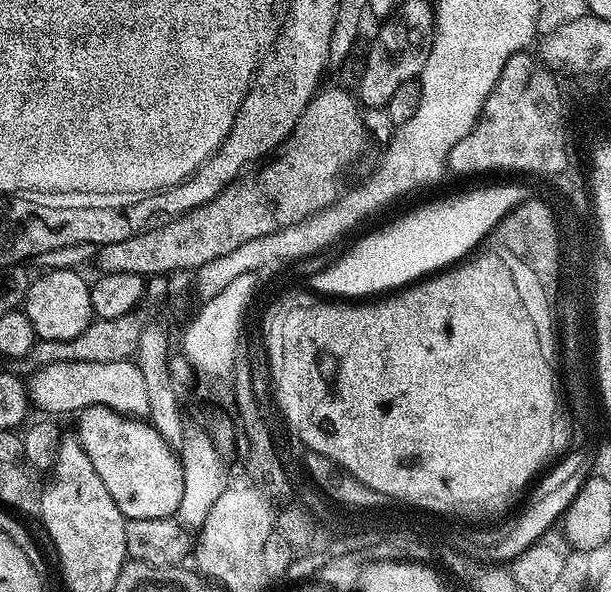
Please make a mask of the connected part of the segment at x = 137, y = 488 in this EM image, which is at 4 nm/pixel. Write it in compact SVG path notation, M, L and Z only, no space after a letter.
M89 405L78 413L79 432L77 439L85 454L89 454L89 462L93 462L93 470L97 470L101 482L105 482L105 490L109 490L109 498L117 502L117 510L128 520L133 518L165 518L174 517L181 505L182 466L176 449L167 444L154 426L143 418L123 415L114 412L104 405Z

